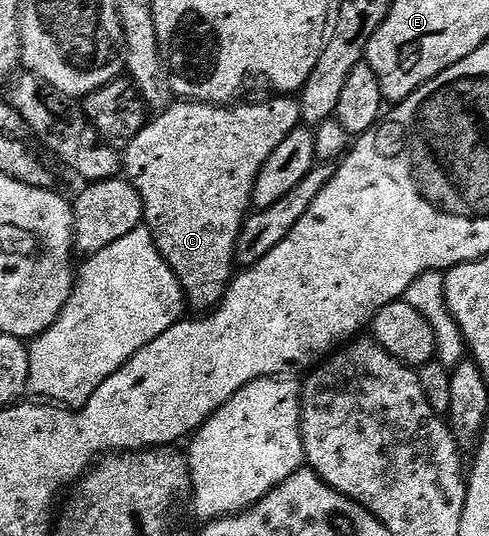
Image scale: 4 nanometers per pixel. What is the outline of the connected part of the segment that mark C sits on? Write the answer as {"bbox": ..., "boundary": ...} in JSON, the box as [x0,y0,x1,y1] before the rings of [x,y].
{"bbox":[125,95,300,311],"boundary":[[[275,95],[270,99],[268,105],[235,103],[230,107],[180,100],[152,116],[126,147],[125,177],[143,195],[145,227],[155,236],[157,251],[169,263],[173,275],[177,275],[186,304],[199,309],[195,311],[214,309],[227,293],[237,269],[235,244],[253,205],[257,175],[289,131],[300,128],[299,103],[294,96]]]}

